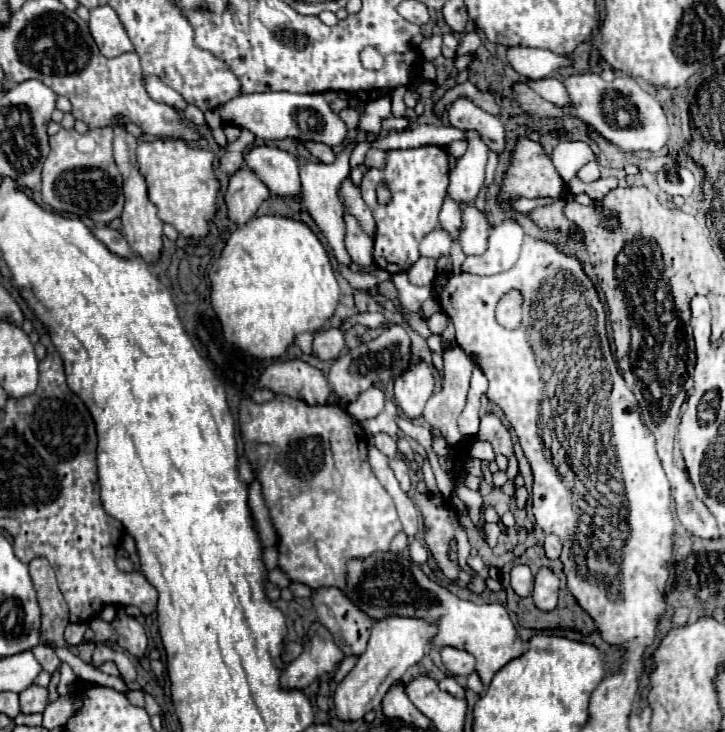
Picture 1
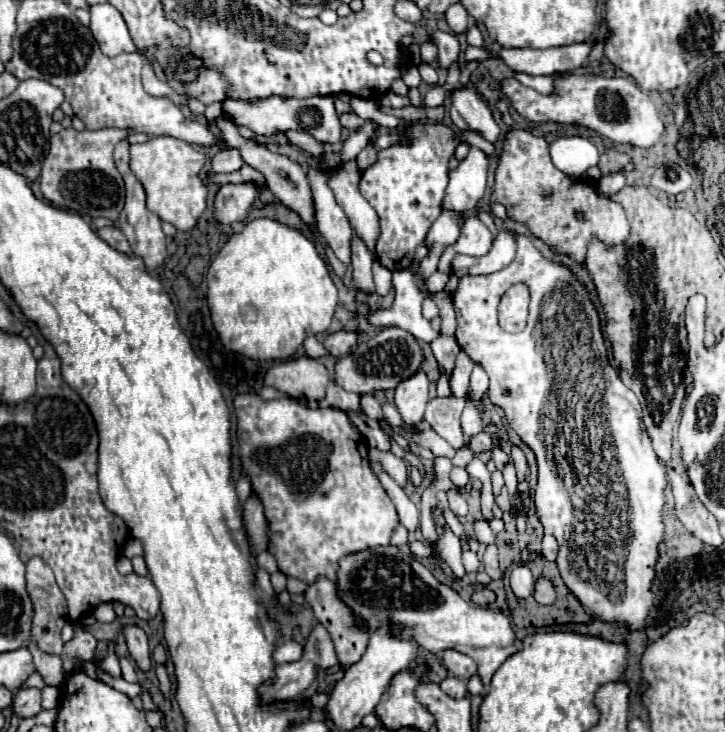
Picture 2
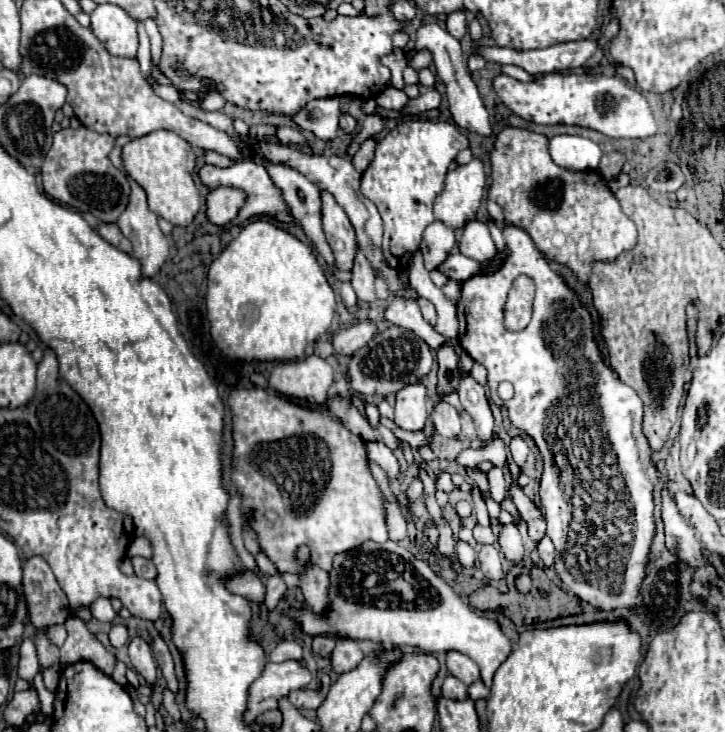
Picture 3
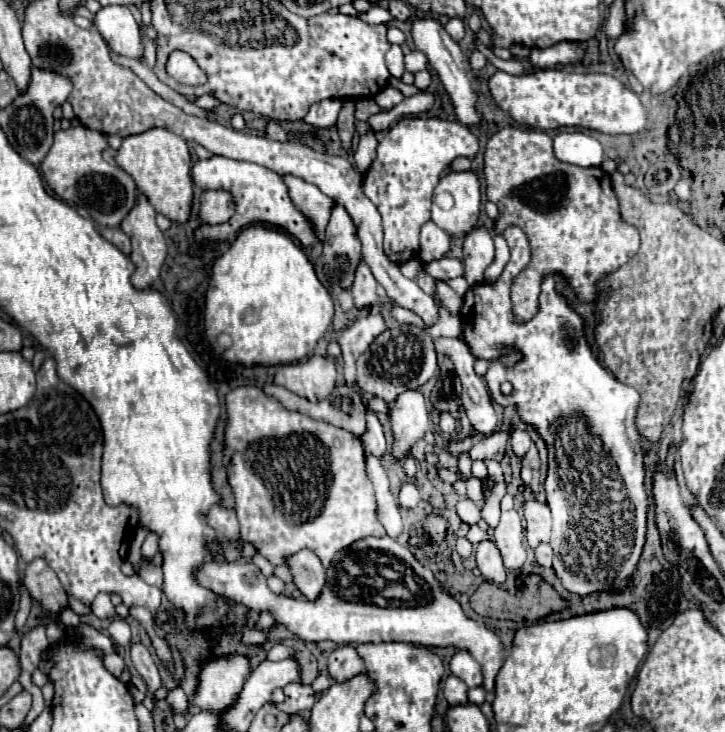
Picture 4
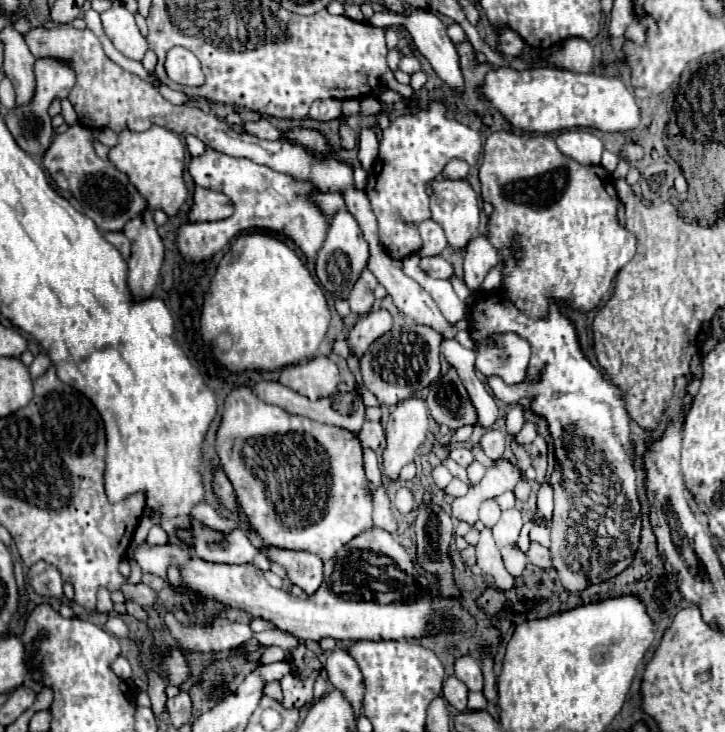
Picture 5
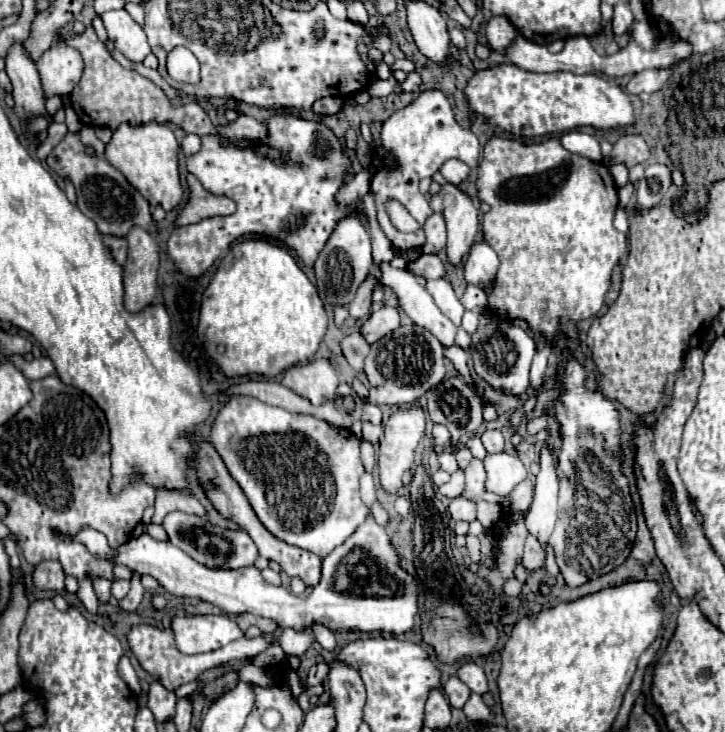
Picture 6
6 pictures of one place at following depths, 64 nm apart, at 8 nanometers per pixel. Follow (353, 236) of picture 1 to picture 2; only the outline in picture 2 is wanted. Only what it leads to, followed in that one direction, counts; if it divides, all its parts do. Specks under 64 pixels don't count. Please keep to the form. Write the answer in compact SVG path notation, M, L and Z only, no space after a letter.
M354 236L352 238L352 270L354 270L354 286L356 290L362 290L364 294L374 292L374 280L372 280L372 262L374 256L364 246L364 242Z

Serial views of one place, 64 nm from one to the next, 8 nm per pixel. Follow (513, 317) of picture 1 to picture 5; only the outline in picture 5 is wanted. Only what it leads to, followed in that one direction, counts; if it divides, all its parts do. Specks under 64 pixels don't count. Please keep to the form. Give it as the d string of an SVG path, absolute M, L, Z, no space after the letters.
M494 132L488 136L486 144L484 144L484 158L482 158L482 166L480 166L480 186L482 186L482 200L490 202L494 206L494 212L488 216L488 240L490 244L500 252L502 248L506 248L510 252L508 258L502 260L502 284L500 284L500 292L504 294L504 298L516 306L522 314L526 314L532 320L542 320L548 318L548 310L550 310L550 302L558 302L558 300L566 300L574 310L578 312L590 312L594 308L598 308L604 300L604 296L610 292L612 280L618 274L618 270L632 260L634 252L636 252L636 238L618 224L616 212L618 212L618 194L614 188L614 178L610 172L606 172L602 166L582 166L576 160L564 156L558 146L556 140L552 136L542 136L542 134L516 134L516 132Z

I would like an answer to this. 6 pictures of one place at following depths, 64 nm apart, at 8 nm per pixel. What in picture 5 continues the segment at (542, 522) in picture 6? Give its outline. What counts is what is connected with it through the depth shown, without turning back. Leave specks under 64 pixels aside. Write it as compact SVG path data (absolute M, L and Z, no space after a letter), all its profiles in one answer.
M544 480L538 486L538 502L536 502L536 512L532 518L526 522L526 528L532 528L538 520L544 520L546 524L552 522L552 510L554 510L554 488L548 480Z

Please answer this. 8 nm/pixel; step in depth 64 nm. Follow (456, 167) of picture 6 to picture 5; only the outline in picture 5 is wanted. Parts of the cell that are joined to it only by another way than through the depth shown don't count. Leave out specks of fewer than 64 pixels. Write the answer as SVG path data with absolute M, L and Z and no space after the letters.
M450 160L446 166L444 166L444 172L442 176L448 178L448 180L462 180L466 178L470 166L464 162L464 160Z

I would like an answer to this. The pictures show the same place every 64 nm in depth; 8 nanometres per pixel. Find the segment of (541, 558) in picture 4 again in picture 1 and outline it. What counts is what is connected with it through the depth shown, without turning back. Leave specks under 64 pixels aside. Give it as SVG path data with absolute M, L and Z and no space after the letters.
M554 534L546 536L546 540L544 540L544 550L546 550L546 556L548 556L550 560L556 560L556 558L560 556L560 550L562 550L560 540L558 540Z

